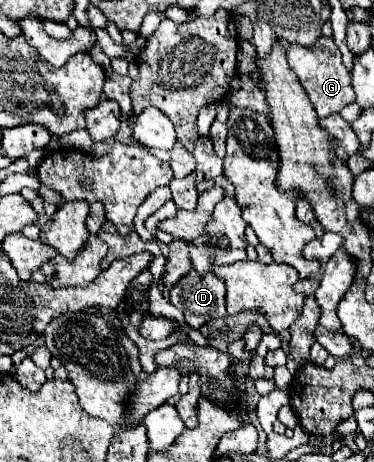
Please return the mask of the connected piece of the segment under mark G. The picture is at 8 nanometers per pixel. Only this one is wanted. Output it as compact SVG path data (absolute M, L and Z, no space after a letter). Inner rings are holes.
M332 36L320 37L312 47L292 43L286 49L286 57L288 57L288 63L290 63L292 71L298 75L300 85L308 93L308 97L310 97L310 101L312 101L320 119L328 117L332 113L340 113L342 107L346 107L348 103L354 101L356 95L352 91L352 75L344 67L342 54L340 54Z

